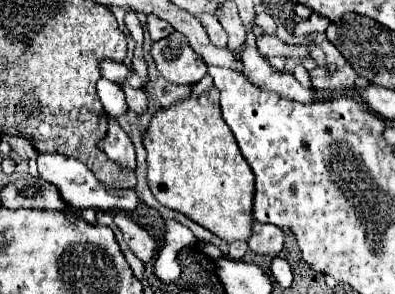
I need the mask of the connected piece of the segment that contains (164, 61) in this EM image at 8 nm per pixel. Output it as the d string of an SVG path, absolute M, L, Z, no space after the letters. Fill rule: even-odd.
M179 31L155 41L151 55L157 71L173 85L195 85L207 73L207 65Z

